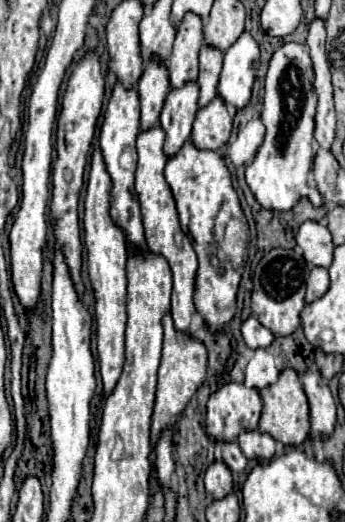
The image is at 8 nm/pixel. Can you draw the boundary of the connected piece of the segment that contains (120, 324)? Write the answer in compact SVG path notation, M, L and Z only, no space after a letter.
M97 147L91 155L91 173L85 195L85 247L87 247L87 269L89 279L95 291L95 323L97 323L97 357L103 379L103 397L109 397L123 373L125 363L125 299L127 299L127 277L125 277L125 261L127 261L127 243L125 233L111 217L111 177L105 169L105 161L101 149Z

